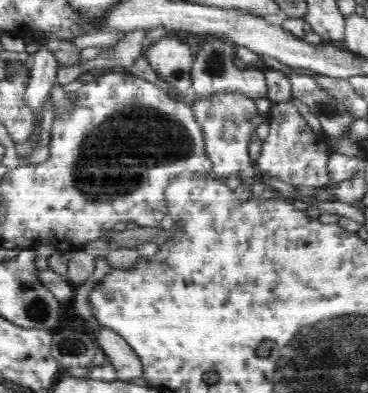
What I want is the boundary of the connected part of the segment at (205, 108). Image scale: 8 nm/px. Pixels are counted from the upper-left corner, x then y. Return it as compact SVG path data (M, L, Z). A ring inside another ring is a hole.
M239 91L214 93L210 97L196 96L196 99L188 101L204 132L206 151L212 163L209 173L222 181L255 164L248 156L248 145L260 118L254 101L255 98L246 97Z

